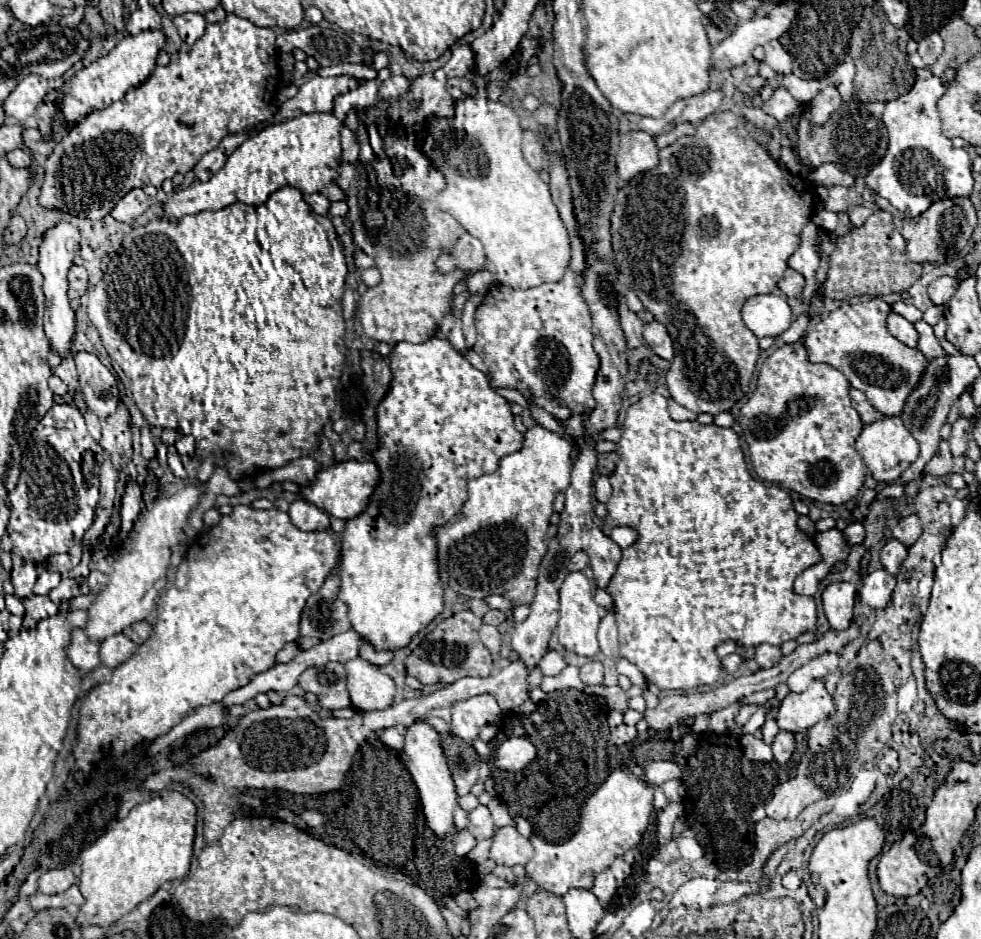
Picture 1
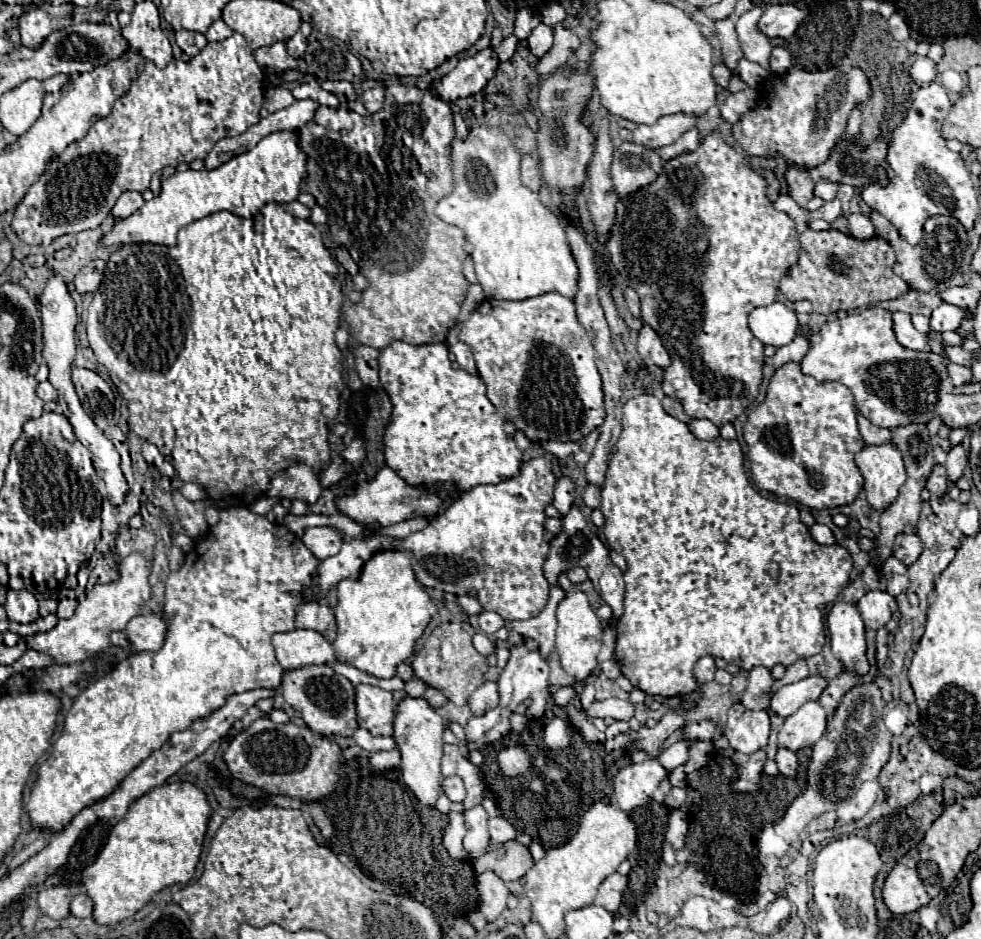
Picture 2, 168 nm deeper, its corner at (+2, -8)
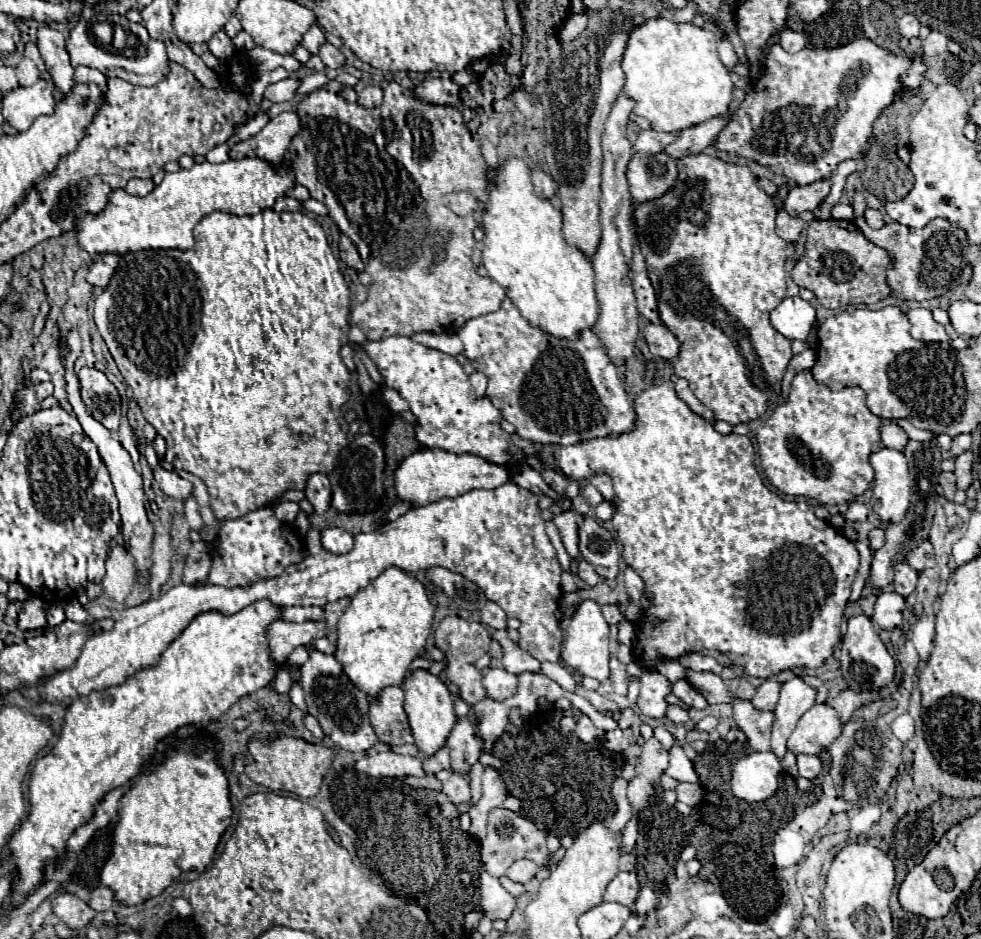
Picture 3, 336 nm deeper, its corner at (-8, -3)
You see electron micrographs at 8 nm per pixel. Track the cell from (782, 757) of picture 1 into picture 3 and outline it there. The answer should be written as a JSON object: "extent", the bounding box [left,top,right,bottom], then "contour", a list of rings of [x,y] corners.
{"extent":[796,754,822,780],"contour":[[[798,754],[796,756],[796,766],[798,766],[798,772],[800,776],[812,780],[820,774],[822,770],[822,762],[818,756],[810,756],[810,754]]]}

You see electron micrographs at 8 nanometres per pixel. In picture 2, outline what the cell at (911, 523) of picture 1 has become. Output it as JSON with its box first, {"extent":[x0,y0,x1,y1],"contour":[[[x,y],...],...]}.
{"extent":[892,533,924,567],"contour":[[[902,533],[902,535],[898,535],[896,541],[894,541],[892,555],[894,555],[900,563],[904,563],[906,567],[910,567],[910,565],[920,557],[922,549],[924,549],[924,545],[922,545],[922,541],[920,541],[918,535],[904,535],[904,533]]]}

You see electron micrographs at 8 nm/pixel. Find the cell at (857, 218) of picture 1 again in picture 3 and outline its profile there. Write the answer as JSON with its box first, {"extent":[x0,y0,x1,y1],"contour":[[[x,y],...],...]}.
{"extent":[864,208,884,228],"contour":[[[866,208],[864,218],[866,218],[866,222],[868,222],[870,228],[882,228],[882,226],[884,226],[884,218],[882,218],[882,212],[880,212],[880,210]]]}

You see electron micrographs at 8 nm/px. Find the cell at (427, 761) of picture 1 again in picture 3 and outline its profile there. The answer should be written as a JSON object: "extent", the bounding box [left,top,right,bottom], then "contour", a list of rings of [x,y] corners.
{"extent":[402,670,456,758],"contour":[[[418,670],[414,674],[410,674],[404,684],[402,690],[406,692],[406,700],[404,700],[404,710],[408,716],[408,722],[412,726],[412,736],[414,736],[414,744],[418,746],[420,754],[424,758],[434,756],[440,748],[444,748],[448,734],[452,732],[452,726],[456,724],[456,714],[454,714],[454,698],[448,692],[448,688],[444,686],[444,682],[438,676],[428,674],[426,670]]]}

